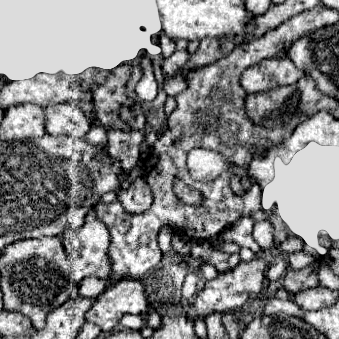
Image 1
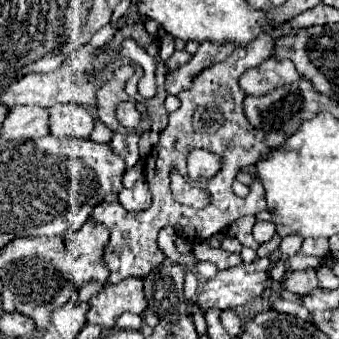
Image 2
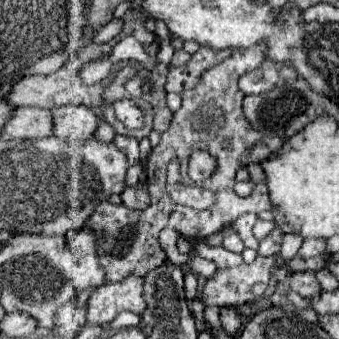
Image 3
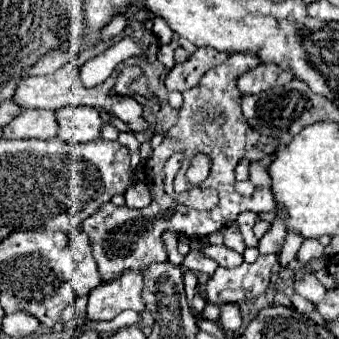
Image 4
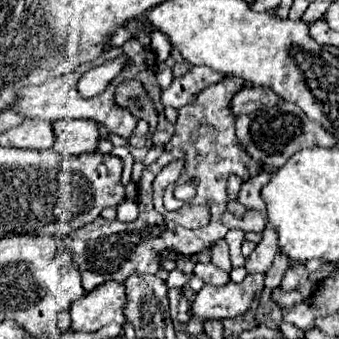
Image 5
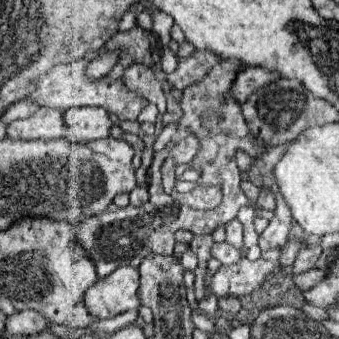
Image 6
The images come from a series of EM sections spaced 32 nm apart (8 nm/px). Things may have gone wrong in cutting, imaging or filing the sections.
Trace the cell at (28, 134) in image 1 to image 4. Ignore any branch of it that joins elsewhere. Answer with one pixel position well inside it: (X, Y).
(32, 123)

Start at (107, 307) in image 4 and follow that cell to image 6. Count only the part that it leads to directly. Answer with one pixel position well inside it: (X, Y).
(119, 292)

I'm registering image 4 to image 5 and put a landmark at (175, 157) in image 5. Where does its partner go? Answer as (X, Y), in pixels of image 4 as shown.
(183, 140)

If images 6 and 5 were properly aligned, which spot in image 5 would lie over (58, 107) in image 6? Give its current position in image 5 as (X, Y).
(52, 118)

